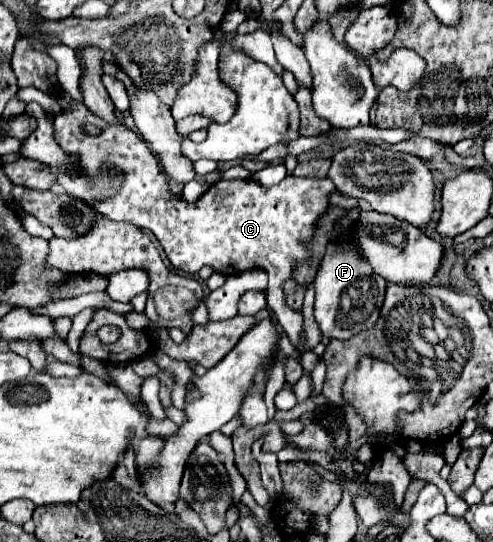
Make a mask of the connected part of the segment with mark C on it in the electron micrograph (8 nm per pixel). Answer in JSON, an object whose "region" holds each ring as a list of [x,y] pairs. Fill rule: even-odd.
{"region":[[[69,94],[57,98],[57,102],[63,112],[53,118],[55,140],[63,150],[77,152],[81,156],[81,174],[73,176],[59,170],[59,184],[71,196],[85,200],[105,218],[151,230],[175,270],[195,274],[209,264],[215,272],[231,276],[251,268],[263,268],[269,277],[268,307],[295,348],[301,348],[303,316],[287,306],[283,282],[293,278],[293,268],[301,260],[309,260],[309,248],[305,242],[313,238],[317,220],[325,216],[331,206],[329,198],[337,192],[329,176],[285,176],[271,188],[265,188],[253,180],[219,180],[195,204],[177,202],[169,192],[165,174],[159,172],[153,152],[139,134],[121,124],[109,126],[89,112],[83,102],[77,102],[75,108],[69,110]],[[87,124],[93,124],[101,132],[97,136],[89,136],[83,132]]]}

